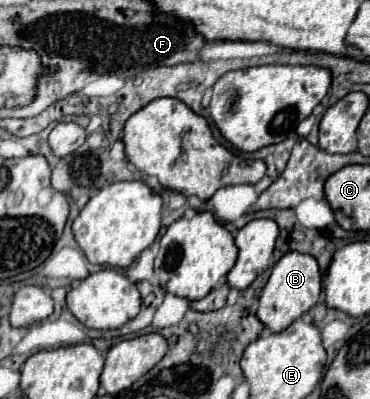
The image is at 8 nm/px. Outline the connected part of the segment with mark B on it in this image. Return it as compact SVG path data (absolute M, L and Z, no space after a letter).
M289 251L277 261L267 285L261 291L257 317L273 333L279 333L287 329L295 319L299 319L305 311L309 311L317 303L319 293L321 293L321 273L315 257L299 251Z

